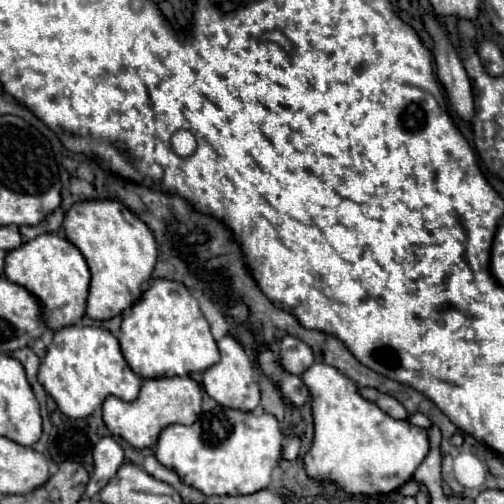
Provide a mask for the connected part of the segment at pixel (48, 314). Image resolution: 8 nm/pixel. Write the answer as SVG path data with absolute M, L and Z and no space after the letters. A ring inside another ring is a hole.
M51 232L25 242L23 246L19 246L19 250L13 250L5 258L5 276L11 282L19 282L19 286L27 286L27 290L31 290L31 294L39 298L43 306L43 320L53 332L83 318L91 272L79 248L65 236Z

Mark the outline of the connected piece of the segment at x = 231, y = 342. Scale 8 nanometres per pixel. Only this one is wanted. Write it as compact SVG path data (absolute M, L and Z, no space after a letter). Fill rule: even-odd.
M225 336L217 344L219 344L221 360L219 360L219 364L215 364L215 366L211 366L211 368L207 368L203 372L203 388L205 388L205 392L221 406L253 412L259 406L259 386L257 386L255 376L253 376L251 358L247 356L243 346L233 336Z

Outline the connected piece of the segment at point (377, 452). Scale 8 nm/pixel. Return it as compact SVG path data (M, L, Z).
M315 362L303 374L303 382L309 386L309 392L313 398L313 420L315 420L315 440L311 450L305 456L305 468L311 478L333 480L345 492L355 496L391 494L399 486L403 486L407 480L413 478L413 472L423 462L429 450L429 438L425 428L391 418L375 402L363 398L357 390L357 384L351 378L347 378L335 366L329 366L325 362Z

